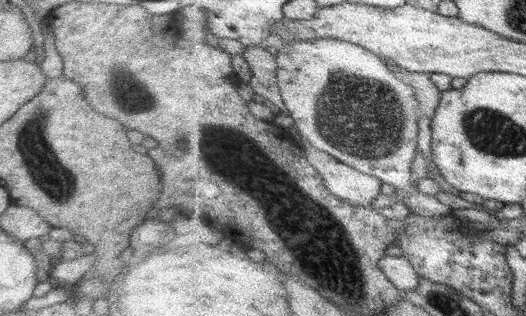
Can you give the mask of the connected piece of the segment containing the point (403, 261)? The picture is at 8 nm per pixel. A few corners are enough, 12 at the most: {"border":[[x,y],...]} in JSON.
{"border":[[386,255],[381,266],[402,293],[423,278],[408,257]]}

